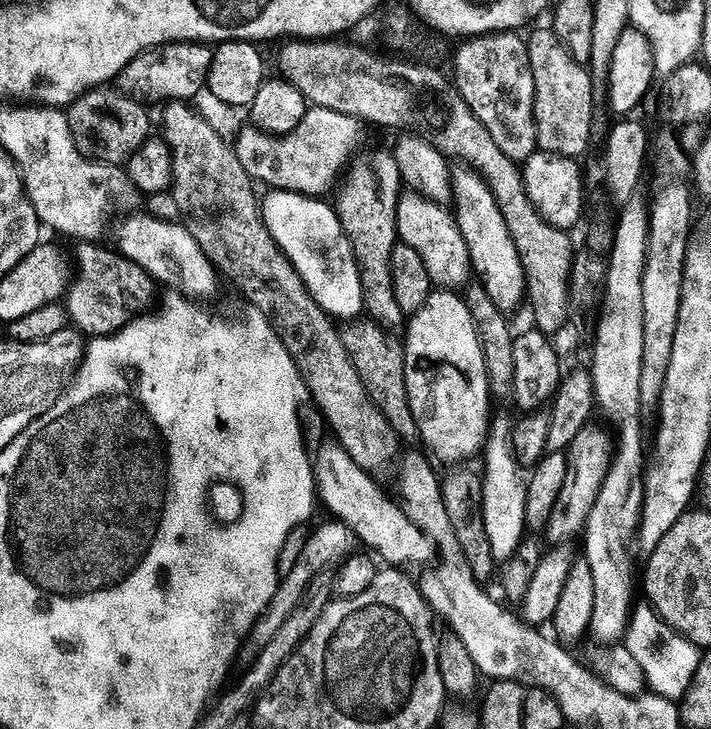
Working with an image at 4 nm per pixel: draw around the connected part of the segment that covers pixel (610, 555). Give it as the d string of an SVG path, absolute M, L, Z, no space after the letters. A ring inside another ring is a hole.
M624 450L622 456L614 456L582 532L583 555L590 566L590 574L594 576L594 614L588 628L596 628L596 636L600 636L600 640L615 640L618 644L628 633L634 607L632 552L628 549L628 543L633 543L634 533L640 526L645 472L646 466L634 468L632 460L624 460Z

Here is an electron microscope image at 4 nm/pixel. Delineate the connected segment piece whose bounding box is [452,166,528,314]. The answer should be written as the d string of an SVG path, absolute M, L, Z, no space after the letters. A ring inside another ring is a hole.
M464 166L457 167L455 172L458 173L460 182L452 182L452 204L456 208L454 219L468 247L472 267L484 281L487 293L498 306L498 310L513 314L523 304L525 307L528 294L528 279L524 273L522 258L518 254L518 246L514 246L514 238L484 177Z

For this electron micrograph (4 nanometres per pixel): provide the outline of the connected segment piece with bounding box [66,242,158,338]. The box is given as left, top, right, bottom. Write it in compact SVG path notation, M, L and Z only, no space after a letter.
M80 242L75 247L77 247L76 264L80 267L80 273L77 276L75 273L66 293L69 321L76 331L85 337L113 336L116 333L116 324L120 324L124 316L130 320L133 319L133 315L128 310L128 304L132 304L132 308L136 310L136 304L140 304L140 292L158 292L157 281L153 280L149 272L131 262L120 263L121 265L108 264L105 268L100 260L92 264L93 245L91 243Z

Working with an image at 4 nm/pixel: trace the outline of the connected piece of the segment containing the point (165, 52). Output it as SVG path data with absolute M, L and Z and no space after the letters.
M181 42L178 44L164 44L160 48L153 48L144 55L134 58L127 64L114 81L117 93L126 99L133 100L145 106L152 104L167 105L169 102L192 102L199 92L205 91L208 82L208 70L212 65L213 49L204 42Z

